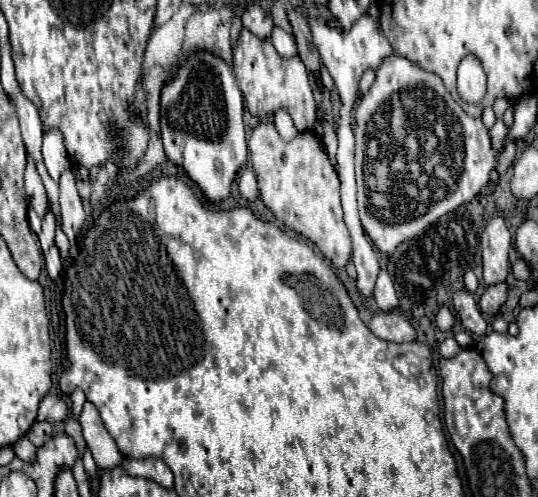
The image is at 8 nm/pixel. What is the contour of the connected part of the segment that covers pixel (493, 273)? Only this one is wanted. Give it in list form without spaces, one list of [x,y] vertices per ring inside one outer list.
[[[498,211],[488,223],[480,237],[480,249],[484,259],[484,283],[498,285],[504,283],[510,271],[508,251],[510,251],[512,235],[504,221],[504,215]]]

